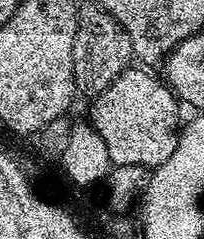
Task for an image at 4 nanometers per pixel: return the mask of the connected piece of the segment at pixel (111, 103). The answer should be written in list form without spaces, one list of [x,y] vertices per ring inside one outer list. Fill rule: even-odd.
[[[141,66],[126,68],[115,82],[111,82],[111,86],[107,86],[107,90],[92,101],[93,109],[88,119],[99,138],[107,142],[113,166],[141,166],[152,170],[175,154],[182,109],[164,79],[157,77],[156,80],[149,72],[152,71]]]

